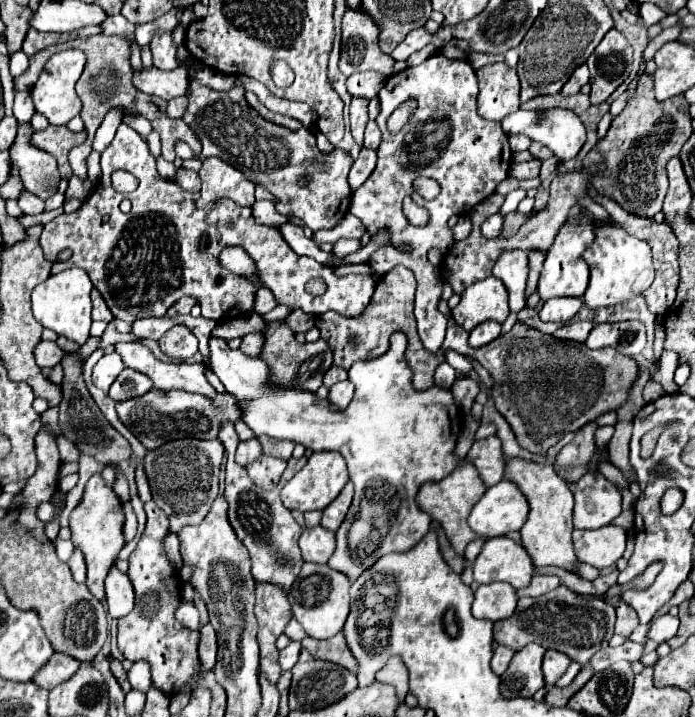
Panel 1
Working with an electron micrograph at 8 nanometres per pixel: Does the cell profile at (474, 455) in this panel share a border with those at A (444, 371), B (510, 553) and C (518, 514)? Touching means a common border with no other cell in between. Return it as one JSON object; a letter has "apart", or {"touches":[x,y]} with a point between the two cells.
{"A":"apart","B":"apart","C":{"touches":[496,483]}}

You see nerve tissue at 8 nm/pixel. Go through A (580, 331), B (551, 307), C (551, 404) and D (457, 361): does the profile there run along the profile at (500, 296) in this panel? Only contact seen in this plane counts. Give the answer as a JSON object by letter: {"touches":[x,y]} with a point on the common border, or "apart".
{"A":"apart","B":"apart","C":{"touches":[460,326]},"D":"apart"}

